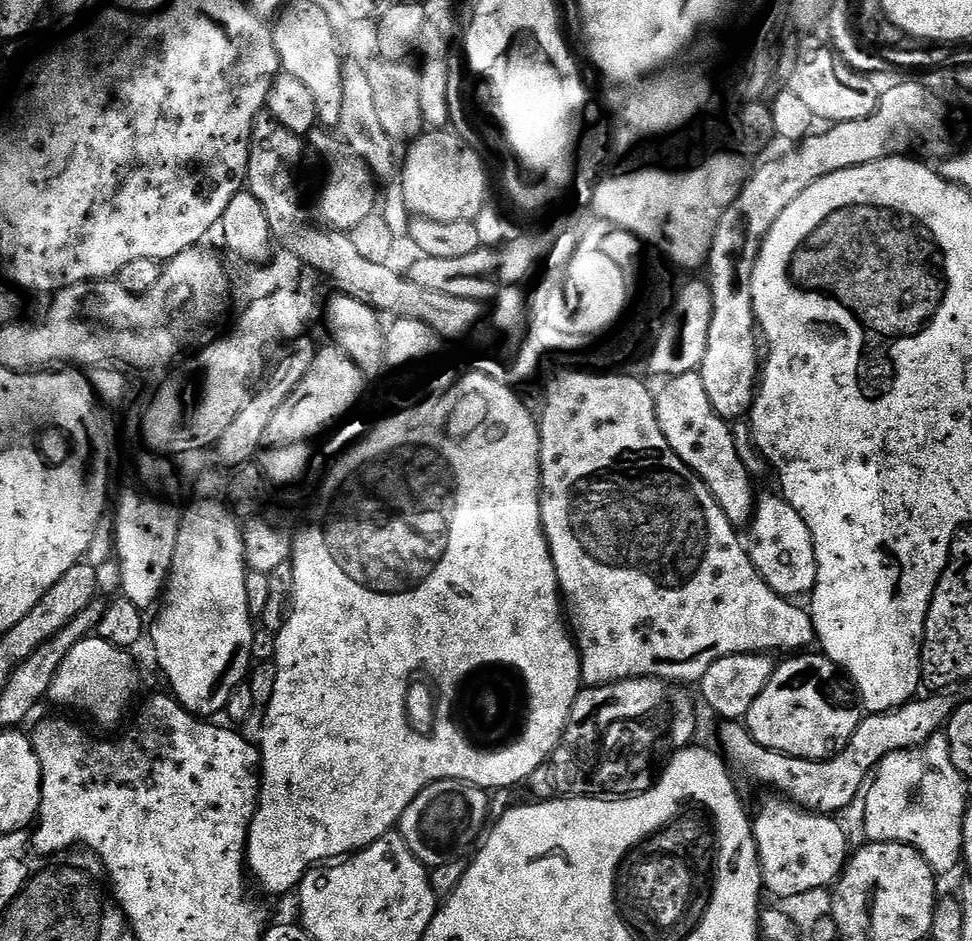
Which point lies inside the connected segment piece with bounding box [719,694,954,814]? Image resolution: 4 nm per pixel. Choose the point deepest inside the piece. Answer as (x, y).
(818, 786)

